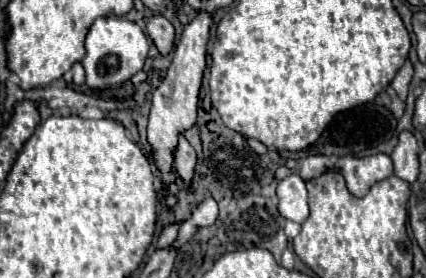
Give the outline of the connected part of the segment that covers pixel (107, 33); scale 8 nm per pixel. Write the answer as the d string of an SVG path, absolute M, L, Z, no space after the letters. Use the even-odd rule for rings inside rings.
M115 16L97 18L87 32L85 58L81 60L85 68L85 76L87 76L87 86L95 90L121 86L143 68L147 52L149 52L147 36L135 22L125 20L125 18L115 18Z

